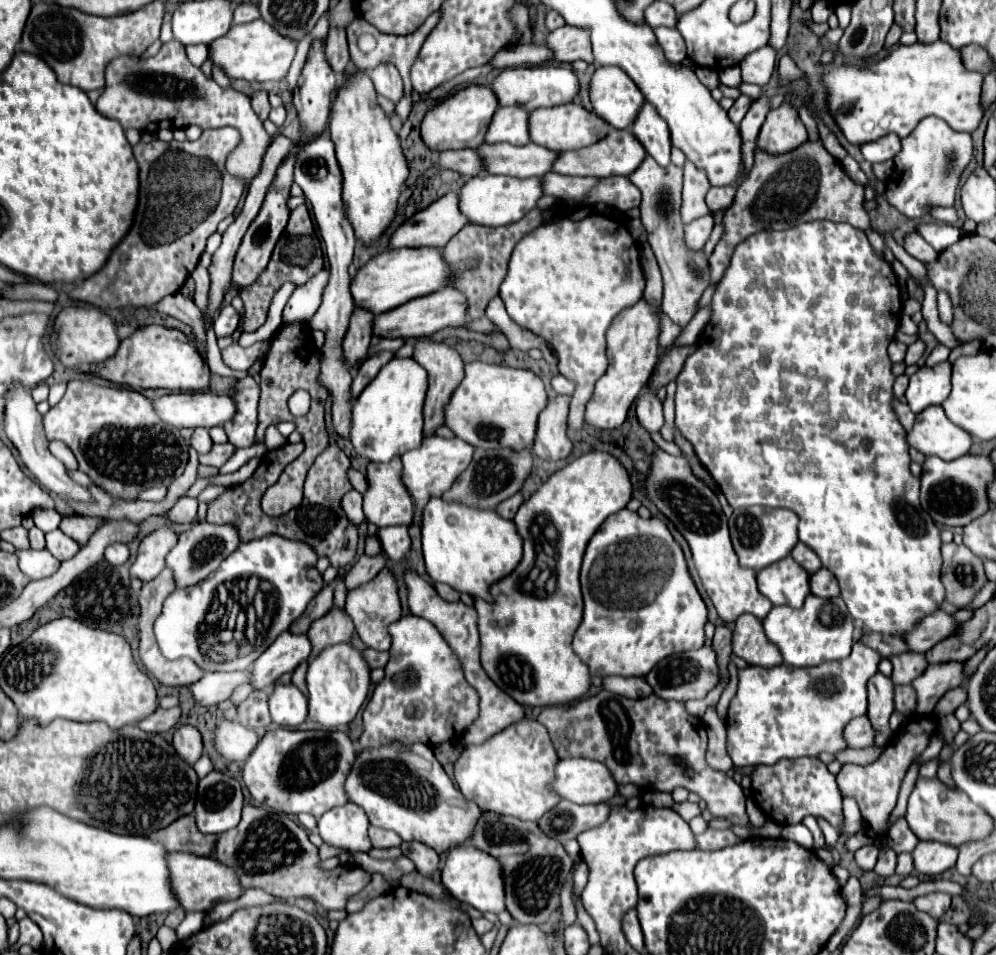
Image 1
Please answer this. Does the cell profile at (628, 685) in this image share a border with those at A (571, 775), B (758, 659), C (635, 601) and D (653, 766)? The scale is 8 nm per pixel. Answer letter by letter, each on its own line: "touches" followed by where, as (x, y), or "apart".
A: apart
B: apart
C: touches (623, 676)
D: touches (624, 695)

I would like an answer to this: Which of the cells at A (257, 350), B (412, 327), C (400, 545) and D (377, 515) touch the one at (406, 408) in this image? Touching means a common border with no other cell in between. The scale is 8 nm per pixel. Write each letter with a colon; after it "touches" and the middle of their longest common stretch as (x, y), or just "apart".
A: apart
B: apart
C: apart
D: touches (384, 461)

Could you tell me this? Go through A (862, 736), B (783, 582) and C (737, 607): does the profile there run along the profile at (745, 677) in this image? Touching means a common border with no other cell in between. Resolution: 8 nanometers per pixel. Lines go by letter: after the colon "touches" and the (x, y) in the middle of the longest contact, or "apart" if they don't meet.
A: touches (845, 728)
B: apart
C: apart

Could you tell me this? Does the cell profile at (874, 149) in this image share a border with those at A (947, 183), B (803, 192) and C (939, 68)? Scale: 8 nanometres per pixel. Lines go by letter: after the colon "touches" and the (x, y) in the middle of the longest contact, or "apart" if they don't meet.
A: touches (899, 150)
B: apart
C: touches (881, 137)

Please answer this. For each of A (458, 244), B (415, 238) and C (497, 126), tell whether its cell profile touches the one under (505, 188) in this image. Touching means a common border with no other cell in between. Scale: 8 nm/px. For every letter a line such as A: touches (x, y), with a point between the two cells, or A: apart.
A: touches (502, 225)
B: touches (459, 208)
C: apart

